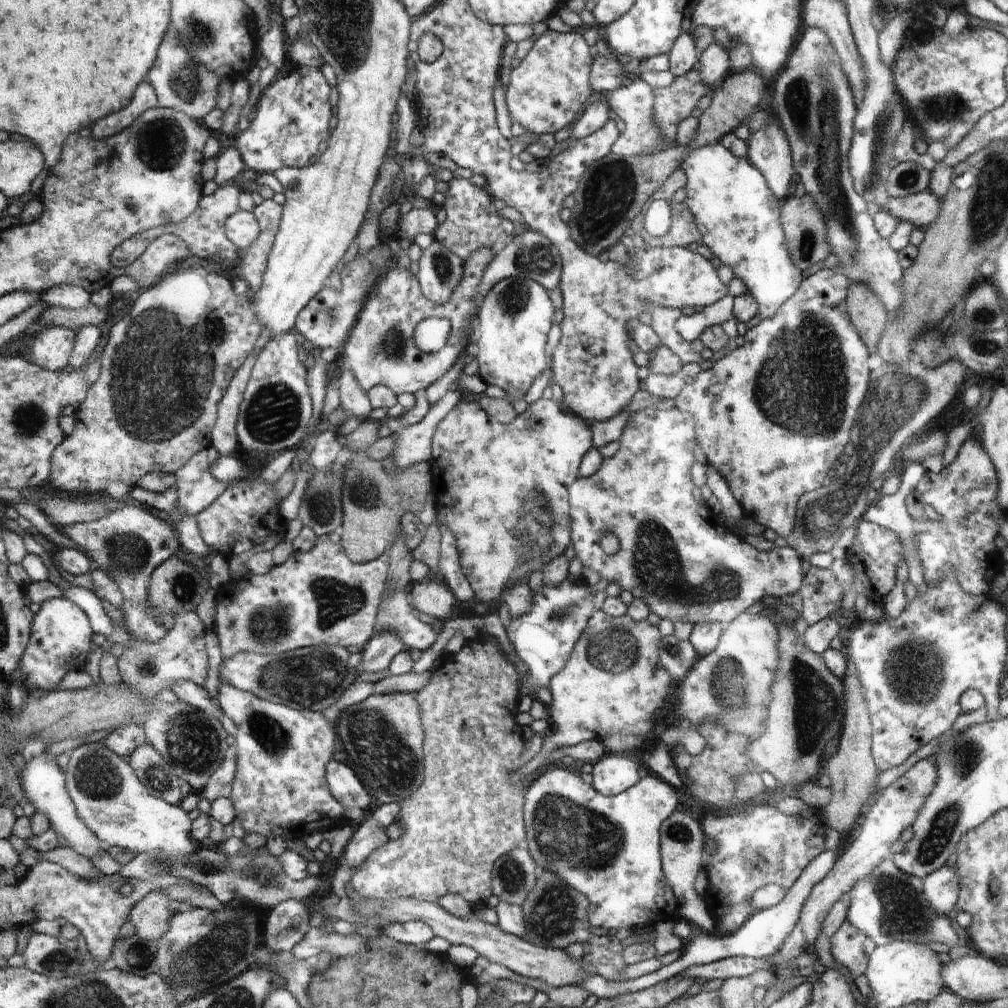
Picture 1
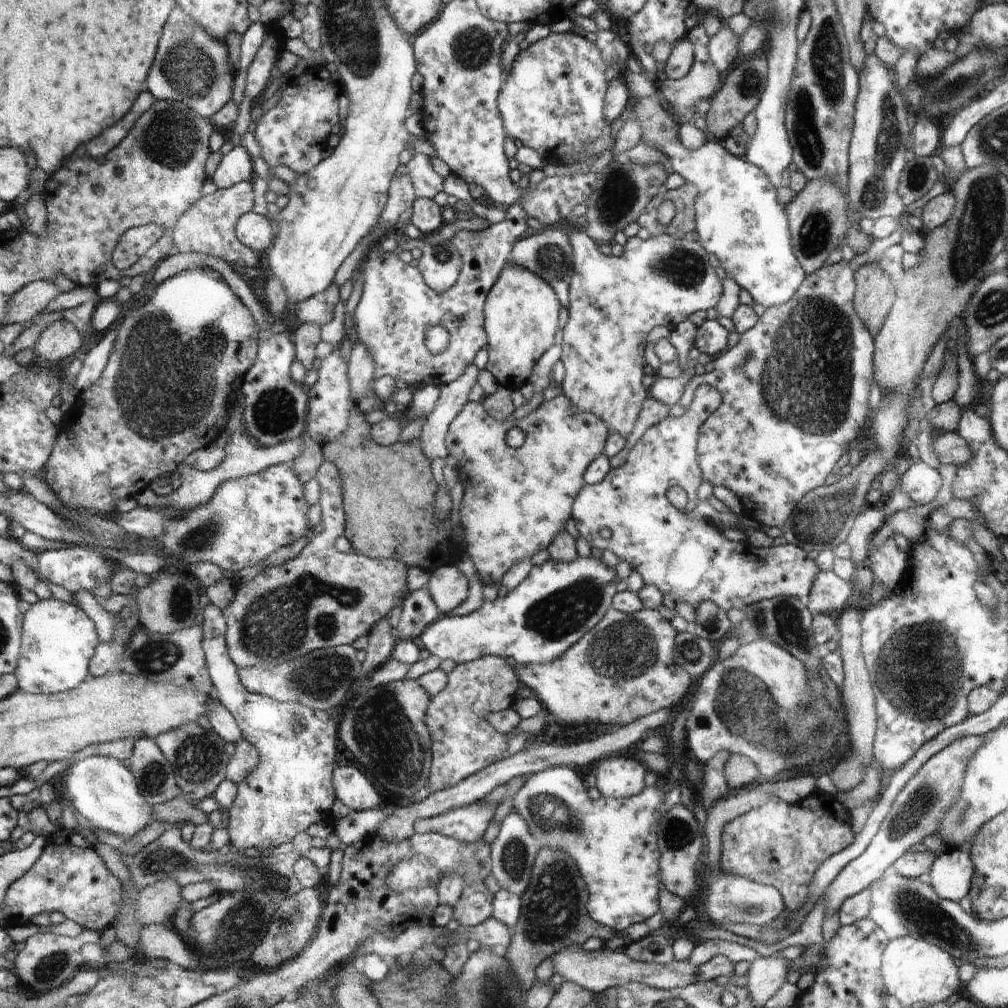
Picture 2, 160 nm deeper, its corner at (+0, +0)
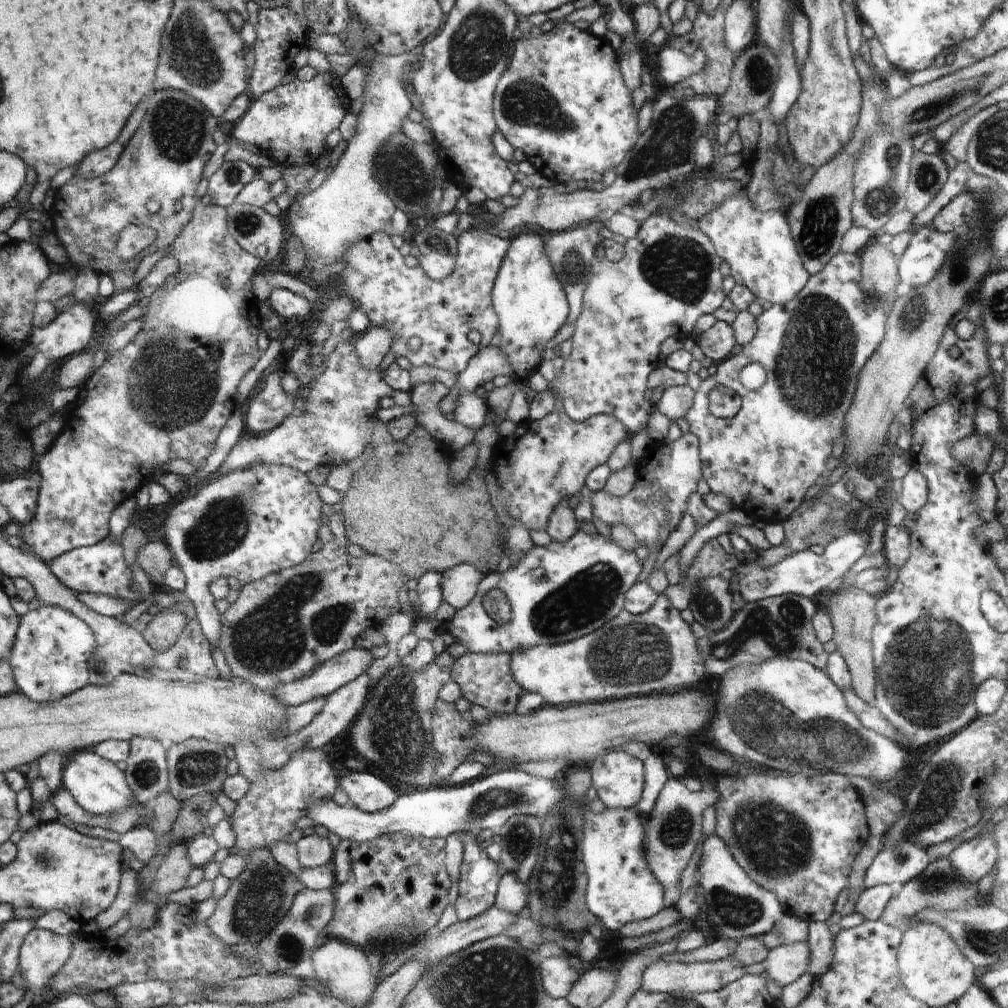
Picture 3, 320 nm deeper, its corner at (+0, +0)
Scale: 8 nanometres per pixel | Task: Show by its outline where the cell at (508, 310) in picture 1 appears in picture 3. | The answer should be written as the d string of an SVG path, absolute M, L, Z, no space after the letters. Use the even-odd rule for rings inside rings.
M514 233L493 288L493 304L499 316L498 331L502 336L498 347L510 359L516 381L530 378L540 364L540 354L569 315L566 293L547 255L547 240L537 233Z

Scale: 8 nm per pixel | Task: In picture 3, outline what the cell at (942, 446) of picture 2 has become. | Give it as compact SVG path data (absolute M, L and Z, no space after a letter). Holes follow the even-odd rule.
M986 435L967 436L953 446L954 458L974 473L983 474L995 448L995 442Z

